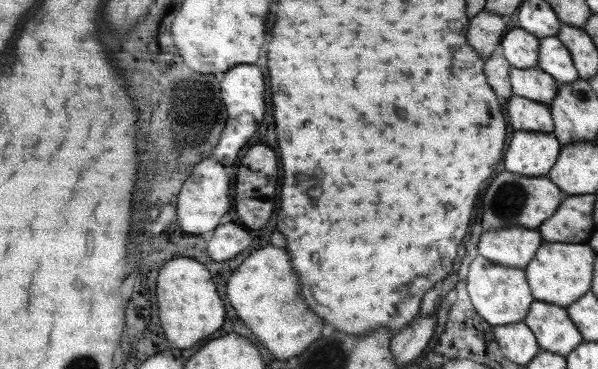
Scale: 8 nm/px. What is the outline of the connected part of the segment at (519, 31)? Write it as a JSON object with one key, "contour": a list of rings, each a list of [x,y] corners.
{"contour":[[[521,27],[514,28],[504,36],[501,50],[510,67],[532,69],[539,65],[540,38]]]}

